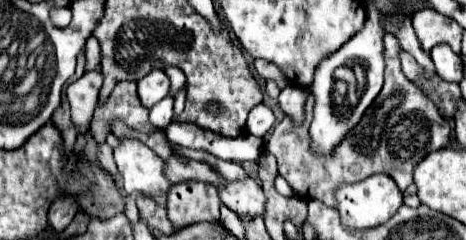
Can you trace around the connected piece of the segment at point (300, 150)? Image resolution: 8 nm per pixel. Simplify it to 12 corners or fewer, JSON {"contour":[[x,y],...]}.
{"contour":[[384,36],[384,88],[330,158],[284,118],[266,152],[302,200],[334,206],[338,182],[390,174],[448,146],[450,124],[402,74]]}

